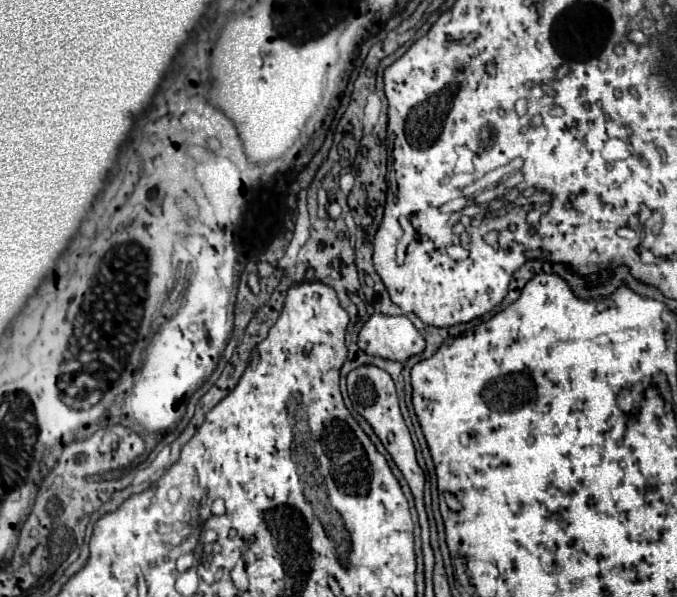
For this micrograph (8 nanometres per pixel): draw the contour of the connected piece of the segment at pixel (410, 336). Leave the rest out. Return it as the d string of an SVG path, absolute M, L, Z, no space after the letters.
M372 314L360 328L358 346L366 354L406 362L424 350L424 338L406 316Z

